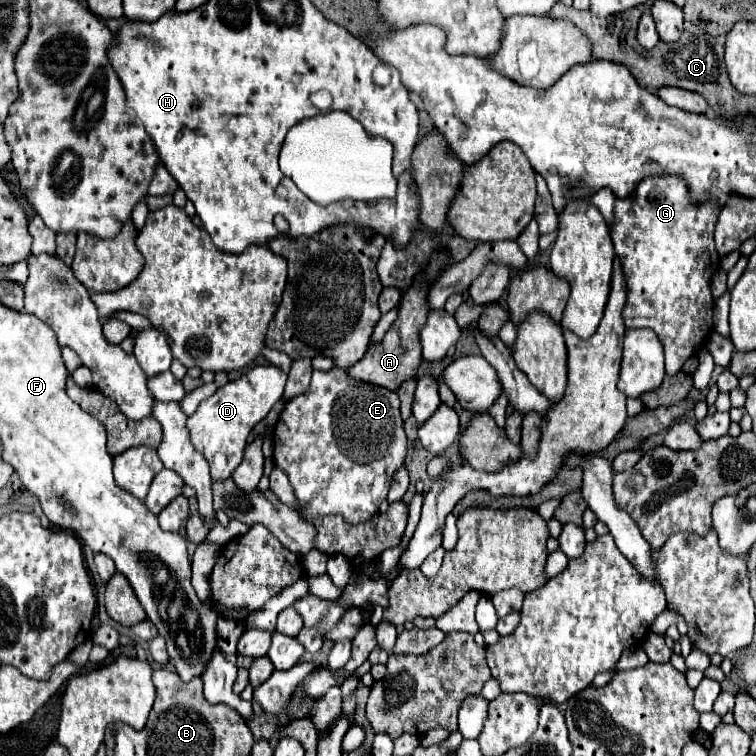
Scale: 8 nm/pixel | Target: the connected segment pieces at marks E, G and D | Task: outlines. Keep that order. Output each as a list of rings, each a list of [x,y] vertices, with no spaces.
[[[331,368],[327,372],[313,372],[309,388],[291,398],[273,430],[273,458],[283,468],[293,484],[295,496],[301,504],[303,516],[339,514],[351,524],[365,522],[379,512],[381,500],[387,498],[391,474],[403,466],[407,452],[407,436],[399,416],[399,396],[393,390],[359,382],[345,370]]]
[[[675,176],[645,178],[637,186],[637,194],[633,196],[633,200],[615,200],[615,224],[611,224],[609,228],[627,286],[627,304],[623,308],[623,322],[627,328],[651,328],[659,336],[665,348],[665,372],[669,376],[677,374],[685,364],[685,360],[695,356],[705,346],[707,342],[705,336],[707,332],[711,334],[713,330],[711,278],[719,270],[719,254],[715,250],[713,232],[715,222],[719,218],[719,208],[715,204],[693,206],[687,198],[689,198],[687,184],[683,184],[681,178]]]
[[[273,364],[253,366],[237,380],[221,386],[211,398],[203,400],[195,414],[187,418],[187,428],[191,432],[191,442],[205,454],[213,480],[225,480],[233,474],[235,466],[243,460],[243,450],[247,446],[247,436],[251,430],[269,414],[275,402],[281,400],[285,390],[285,372]]]

